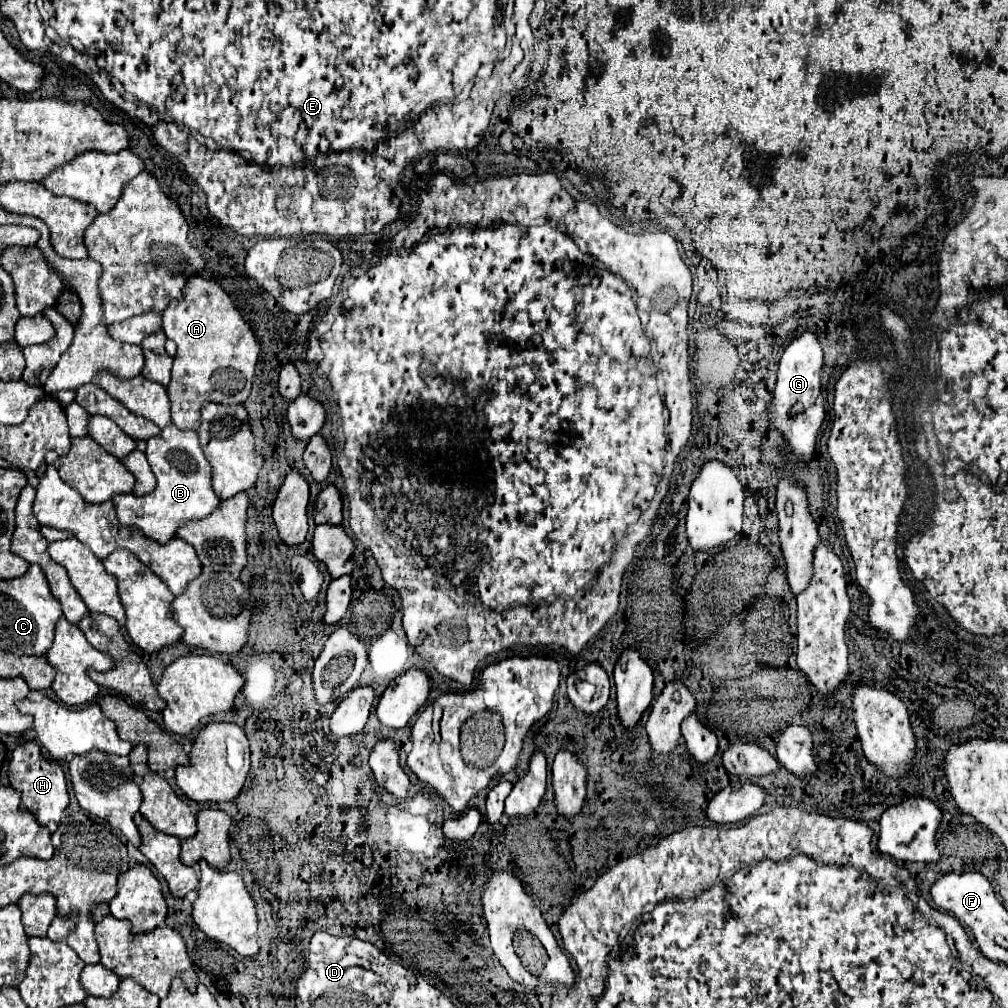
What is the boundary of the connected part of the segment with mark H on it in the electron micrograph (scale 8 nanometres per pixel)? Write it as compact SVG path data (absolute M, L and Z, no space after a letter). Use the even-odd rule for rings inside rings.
M23 742L19 744L9 760L9 782L15 790L21 792L21 804L25 810L33 812L37 816L37 820L41 824L49 824L49 822L59 822L67 804L69 804L69 792L67 792L67 784L65 784L65 774L63 768L53 762L47 760L41 754L39 744L35 742Z

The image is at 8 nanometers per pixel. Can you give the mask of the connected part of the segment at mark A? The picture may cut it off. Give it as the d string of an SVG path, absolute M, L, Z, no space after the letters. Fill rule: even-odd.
M191 276L183 286L181 300L173 300L161 316L165 336L177 344L171 382L167 386L173 424L197 430L199 408L205 402L243 404L251 392L253 370L261 348L227 292L207 278Z

